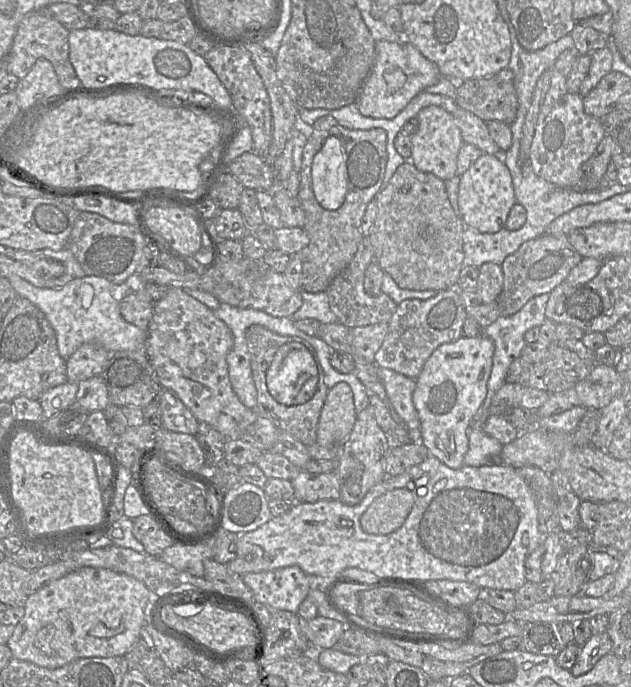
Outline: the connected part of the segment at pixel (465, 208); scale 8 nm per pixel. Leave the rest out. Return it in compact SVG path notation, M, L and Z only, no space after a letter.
M482 154L461 176L458 190L458 206L466 227L481 233L495 233L505 227L509 212L516 203L512 177L501 156Z

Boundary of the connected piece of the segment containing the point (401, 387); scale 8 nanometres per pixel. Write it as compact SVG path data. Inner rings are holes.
M377 366L376 374L383 383L387 397L408 430L419 431L420 421L413 403L416 379Z

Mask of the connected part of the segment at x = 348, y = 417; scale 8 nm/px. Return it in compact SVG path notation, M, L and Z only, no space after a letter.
M339 382L330 388L318 421L317 444L340 446L350 436L357 413L351 387Z

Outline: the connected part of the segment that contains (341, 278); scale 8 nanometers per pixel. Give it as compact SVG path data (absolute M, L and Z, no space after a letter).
M364 236L350 263L332 280L326 289L331 311L337 321L349 328L362 327L377 323L388 323L397 304L385 293L371 296L364 290L364 275L369 264L374 260L374 250L368 236Z

